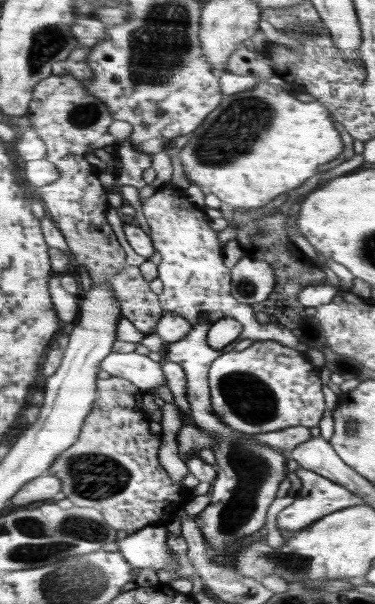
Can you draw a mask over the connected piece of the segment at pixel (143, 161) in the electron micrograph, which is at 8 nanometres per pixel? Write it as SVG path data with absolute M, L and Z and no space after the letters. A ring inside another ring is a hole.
M129 139L118 142L116 159L122 163L122 171L117 178L117 187L132 185L137 189L145 184L142 175L145 169L151 167L153 154L145 154L131 146Z

